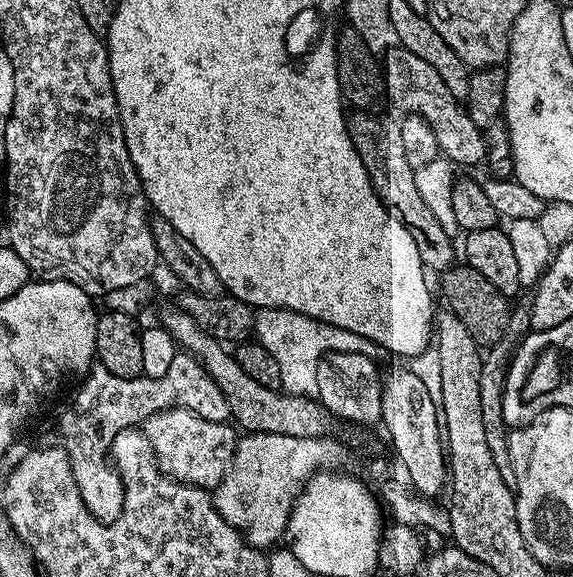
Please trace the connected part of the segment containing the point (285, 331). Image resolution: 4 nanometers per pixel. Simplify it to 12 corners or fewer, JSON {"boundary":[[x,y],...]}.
{"boundary":[[285,308],[256,309],[253,334],[288,394],[318,395],[327,354],[375,343]]}

